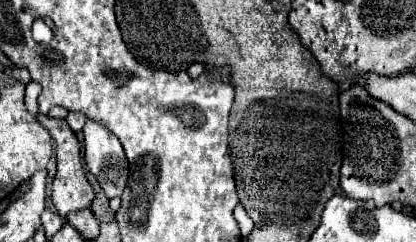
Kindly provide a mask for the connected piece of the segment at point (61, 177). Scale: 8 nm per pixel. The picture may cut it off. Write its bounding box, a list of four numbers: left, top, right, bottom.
[37,114,95,218]

